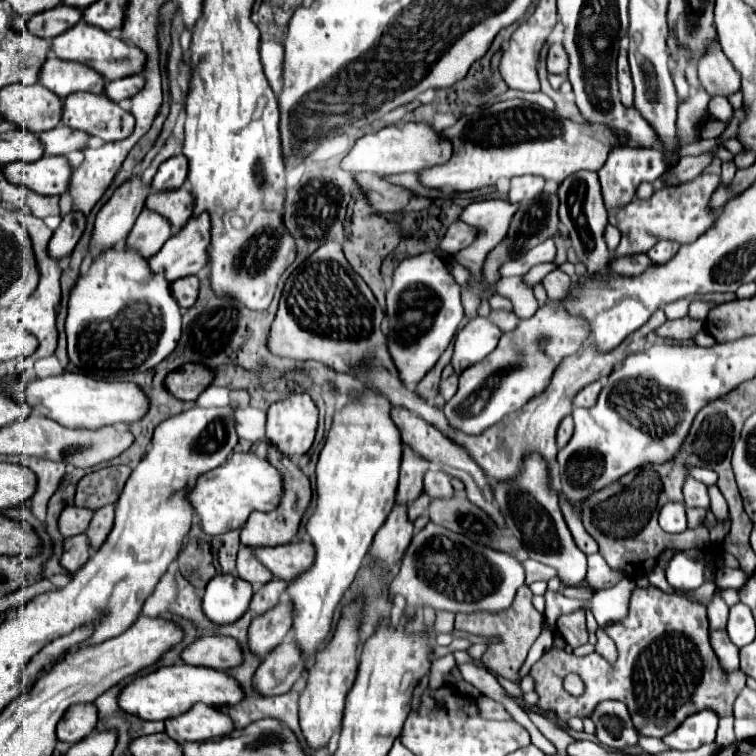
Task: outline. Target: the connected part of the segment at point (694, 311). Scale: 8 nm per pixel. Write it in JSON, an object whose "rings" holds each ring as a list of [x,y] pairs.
{"rings":[[[694,301],[694,303],[690,303],[690,307],[688,307],[688,317],[694,319],[694,321],[704,321],[706,315],[708,315],[708,311],[710,311],[712,307],[714,307],[714,305],[710,305],[710,303]]]}

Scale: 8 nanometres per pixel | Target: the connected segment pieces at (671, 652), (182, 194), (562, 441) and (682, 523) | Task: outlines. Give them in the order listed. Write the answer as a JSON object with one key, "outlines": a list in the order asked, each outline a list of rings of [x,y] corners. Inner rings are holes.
{"outlines":[[[[656,587],[634,589],[632,599],[630,599],[628,617],[618,623],[606,625],[604,631],[610,635],[610,639],[616,643],[616,649],[618,649],[618,661],[614,665],[610,665],[595,651],[579,657],[573,653],[567,653],[564,649],[552,647],[542,655],[540,661],[536,661],[530,667],[530,677],[534,679],[534,691],[538,693],[536,707],[542,713],[546,711],[556,713],[558,727],[568,725],[570,717],[590,717],[596,703],[602,703],[604,699],[616,699],[616,701],[626,703],[638,735],[644,735],[644,737],[664,737],[672,733],[676,727],[680,727],[680,723],[684,723],[684,719],[688,715],[694,715],[696,711],[712,709],[714,713],[718,713],[718,717],[732,715],[734,701],[738,693],[746,687],[746,675],[740,669],[726,675],[724,669],[720,667],[716,653],[712,651],[710,641],[708,641],[708,617],[706,617],[706,607],[702,603],[688,601],[676,595],[668,595]],[[568,673],[578,673],[584,679],[586,683],[584,695],[570,697],[564,691],[562,681]]],[[[180,187],[180,189],[172,189],[172,191],[152,191],[150,197],[146,199],[146,207],[164,215],[170,223],[172,223],[172,229],[178,231],[184,227],[184,223],[192,217],[192,195],[188,195],[188,189],[186,187]]],[[[572,417],[562,419],[562,423],[560,423],[560,427],[558,427],[558,449],[562,449],[562,447],[570,441],[572,431],[574,431],[574,421],[572,421]]],[[[666,503],[660,509],[660,527],[666,533],[682,533],[686,529],[686,509],[682,503]]]]}

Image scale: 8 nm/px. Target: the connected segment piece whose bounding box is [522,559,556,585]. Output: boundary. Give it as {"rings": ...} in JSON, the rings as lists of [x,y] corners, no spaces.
{"rings":[[[526,559],[522,563],[524,571],[526,571],[526,585],[534,583],[534,581],[548,581],[550,577],[556,575],[556,571],[552,567],[544,567],[540,565],[538,561],[532,561],[532,559]]]}

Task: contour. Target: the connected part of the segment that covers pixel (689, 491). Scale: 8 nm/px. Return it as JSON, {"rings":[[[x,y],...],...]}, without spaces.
{"rings":[[[686,479],[684,483],[684,505],[686,507],[700,507],[700,509],[710,509],[710,497],[708,497],[708,487],[696,479]]]}

